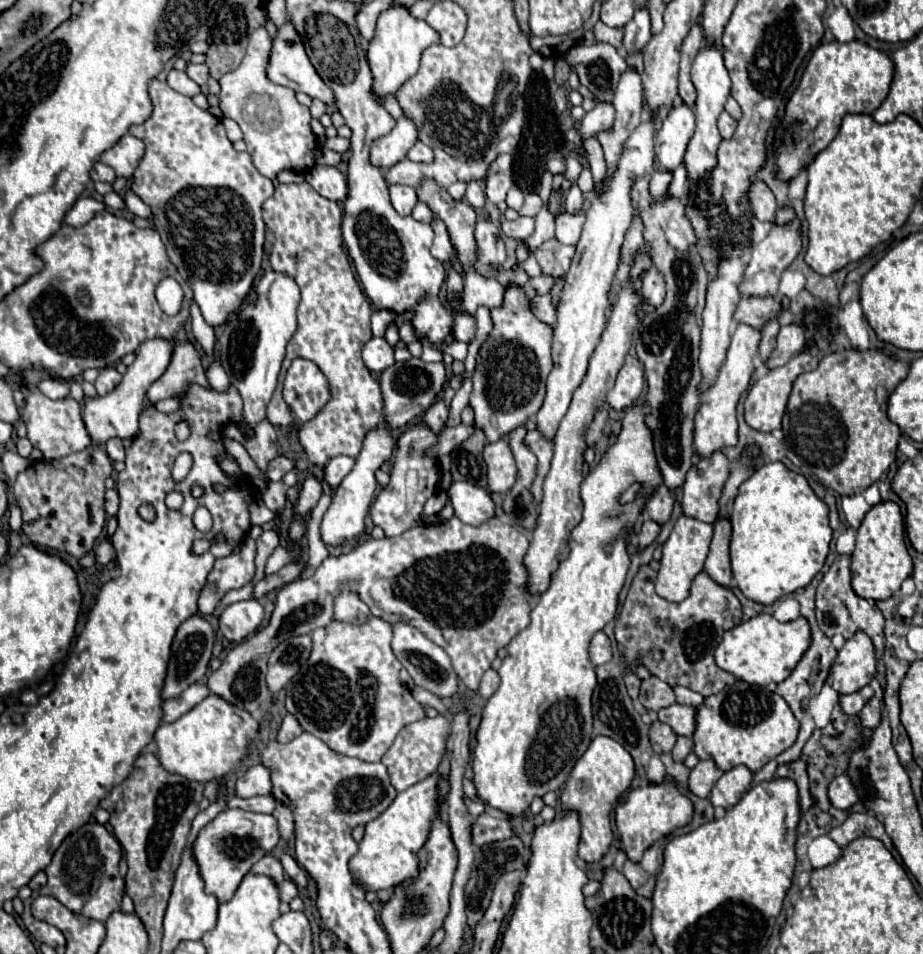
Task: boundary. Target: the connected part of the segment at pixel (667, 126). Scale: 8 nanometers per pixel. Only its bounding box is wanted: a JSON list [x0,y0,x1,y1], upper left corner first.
[655,105,695,171]

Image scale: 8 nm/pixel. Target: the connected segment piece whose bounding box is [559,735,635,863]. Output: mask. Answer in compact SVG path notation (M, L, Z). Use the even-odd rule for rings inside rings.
M597 735L587 751L581 755L581 759L575 763L567 785L561 793L561 807L563 811L575 811L579 815L579 823L581 823L581 839L579 839L579 857L585 863L593 863L599 861L611 841L613 841L613 833L611 833L611 809L615 805L615 801L629 789L631 781L635 777L635 767L633 767L633 759L627 753L627 749L623 745L619 745L617 741L613 741L611 737L605 735Z

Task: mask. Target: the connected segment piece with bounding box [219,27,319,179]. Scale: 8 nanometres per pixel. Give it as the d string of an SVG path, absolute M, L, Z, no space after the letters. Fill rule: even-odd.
M265 27L255 29L249 35L247 53L241 65L219 79L219 107L225 117L231 117L239 123L245 135L243 139L247 143L247 153L251 155L257 171L269 179L275 179L281 171L309 171L315 165L315 151L319 145L317 137L309 127L309 109L295 99L293 89L269 81L265 73L269 65L269 49L271 39Z

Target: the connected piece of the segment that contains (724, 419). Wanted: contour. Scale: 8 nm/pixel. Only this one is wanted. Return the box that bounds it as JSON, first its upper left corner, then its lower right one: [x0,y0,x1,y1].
[693,325,761,457]

